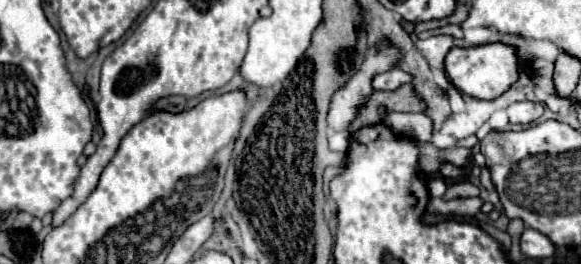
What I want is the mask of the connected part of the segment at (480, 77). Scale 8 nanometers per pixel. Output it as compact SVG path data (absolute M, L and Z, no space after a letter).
M491 43L491 45L479 45L479 47L469 47L461 49L455 47L449 51L445 59L447 75L451 83L455 85L457 91L479 97L479 99L495 99L501 93L505 93L511 83L517 81L517 55L515 49L503 43Z

